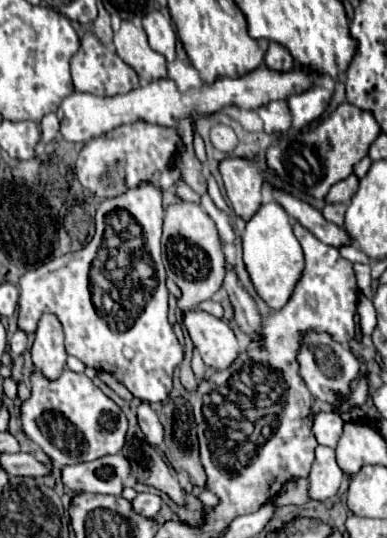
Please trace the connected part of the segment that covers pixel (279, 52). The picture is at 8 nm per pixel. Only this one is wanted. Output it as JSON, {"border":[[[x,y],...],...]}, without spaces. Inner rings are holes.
{"border":[[[269,43],[269,49],[265,53],[263,65],[271,71],[277,73],[289,73],[293,71],[293,59],[291,55],[287,55],[287,51],[283,51],[283,47],[279,47],[277,43]]]}

